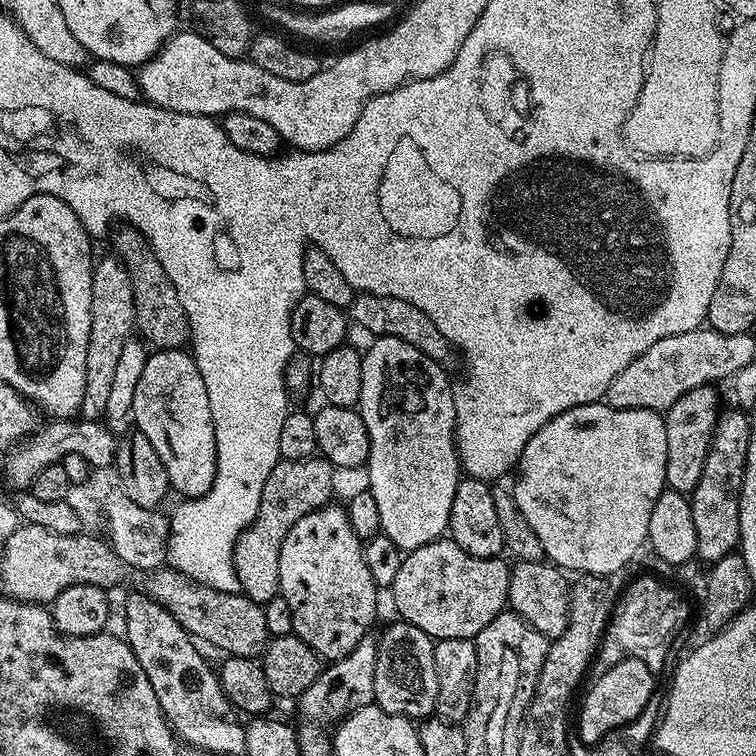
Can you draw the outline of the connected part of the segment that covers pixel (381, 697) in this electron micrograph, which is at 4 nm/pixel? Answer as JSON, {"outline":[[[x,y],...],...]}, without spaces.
{"outline":[[[395,622],[384,633],[379,633],[376,649],[378,658],[374,666],[374,703],[376,707],[386,710],[386,714],[398,714],[413,722],[431,717],[436,710],[438,698],[438,670],[434,666],[436,645],[432,637],[426,635],[418,626]]]}

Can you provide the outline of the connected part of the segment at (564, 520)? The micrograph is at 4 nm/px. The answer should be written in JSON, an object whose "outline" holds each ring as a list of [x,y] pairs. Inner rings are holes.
{"outline":[[[597,402],[595,404],[583,404],[578,407],[571,407],[570,410],[563,411],[562,414],[556,415],[546,424],[542,426],[541,430],[535,432],[533,438],[527,442],[525,450],[522,452],[522,458],[519,460],[516,467],[516,484],[512,486],[512,493],[515,498],[515,502],[518,503],[519,510],[525,515],[527,522],[534,529],[534,534],[537,534],[538,538],[542,541],[542,548],[544,550],[545,557],[558,568],[571,572],[570,570],[576,571],[576,574],[583,575],[593,575],[609,577],[610,574],[616,573],[618,570],[622,569],[638,552],[641,548],[643,542],[647,541],[649,537],[649,522],[650,515],[653,514],[654,506],[657,504],[658,498],[661,496],[662,492],[665,491],[665,472],[666,472],[666,449],[667,449],[667,439],[666,439],[666,426],[664,422],[663,415],[658,412],[648,411],[648,410],[622,410],[621,408],[610,407],[606,402]]]}

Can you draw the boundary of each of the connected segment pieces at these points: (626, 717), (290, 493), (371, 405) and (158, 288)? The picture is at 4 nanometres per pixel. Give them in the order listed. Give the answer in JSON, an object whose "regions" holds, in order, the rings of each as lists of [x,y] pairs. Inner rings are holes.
{"regions":[[[[623,660],[618,666],[610,666],[606,674],[595,677],[584,696],[584,705],[580,708],[580,740],[588,746],[595,746],[604,736],[610,734],[614,729],[626,727],[631,720],[636,720],[640,714],[647,710],[648,703],[657,691],[657,677],[648,669],[646,662],[637,660]]],[[[323,458],[282,460],[270,470],[266,486],[262,486],[262,502],[258,514],[248,529],[240,533],[234,550],[234,570],[238,574],[240,592],[261,606],[269,604],[280,590],[278,558],[282,558],[282,542],[290,534],[290,526],[315,508],[322,508],[333,499],[334,467]]],[[[378,336],[371,341],[373,344],[368,349],[363,349],[360,361],[362,362],[362,394],[358,411],[365,423],[366,433],[369,434],[369,456],[366,463],[368,470],[367,491],[374,494],[374,502],[378,502],[378,518],[380,519],[380,531],[394,546],[398,546],[401,552],[407,554],[413,552],[418,546],[426,546],[426,542],[434,542],[441,539],[448,532],[450,522],[450,508],[454,506],[454,492],[458,490],[462,479],[462,469],[460,467],[460,456],[456,452],[456,411],[454,410],[454,391],[453,381],[448,381],[448,376],[444,373],[445,369],[431,360],[422,350],[410,346],[397,336]]],[[[124,226],[119,231],[121,232],[116,236],[114,252],[126,266],[126,270],[130,274],[130,282],[134,286],[136,328],[139,335],[156,350],[183,349],[190,340],[188,319],[182,310],[178,290],[174,290],[174,282],[170,282],[166,270],[162,270],[162,262],[158,262],[154,250],[148,245],[147,238],[137,228]]]]}

